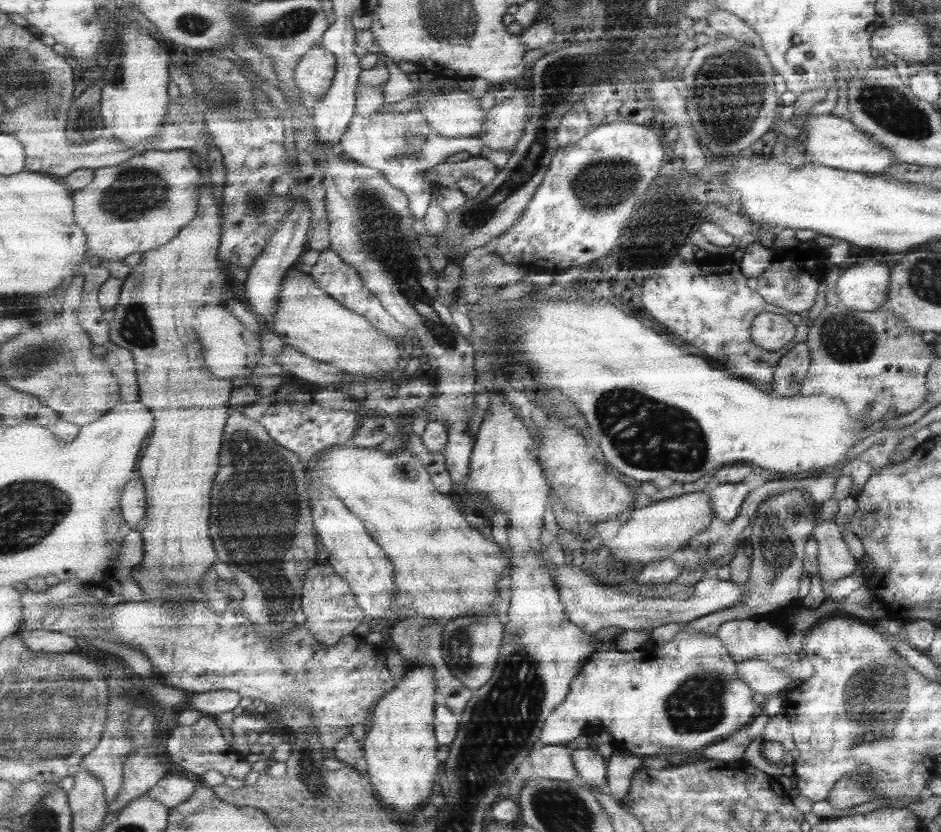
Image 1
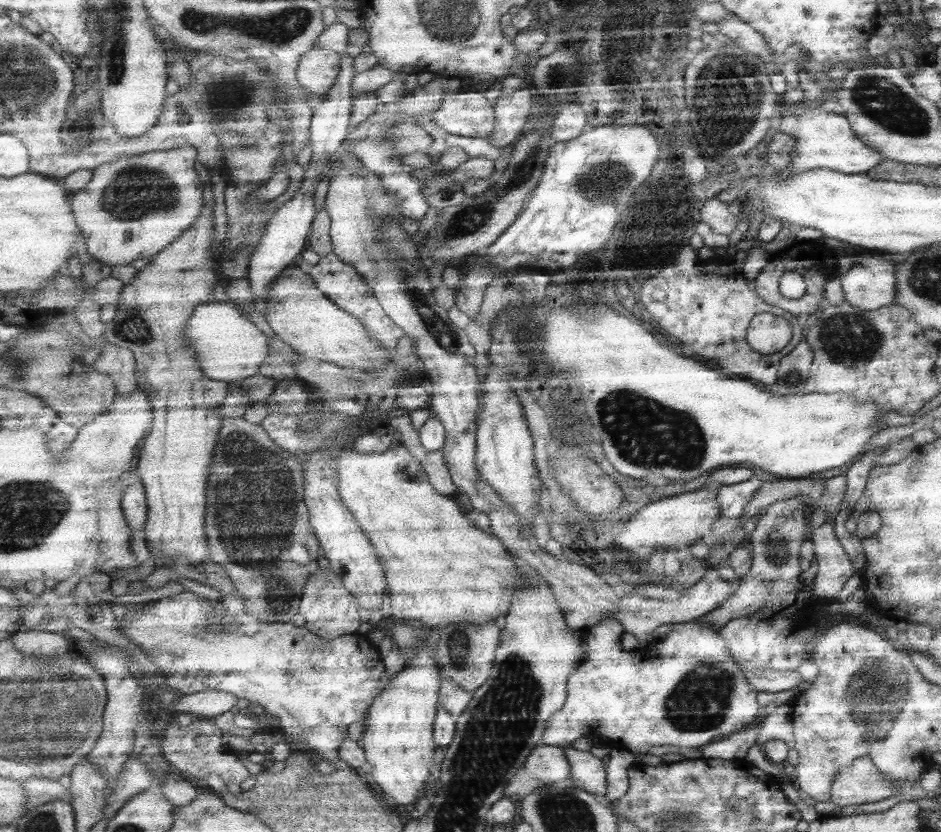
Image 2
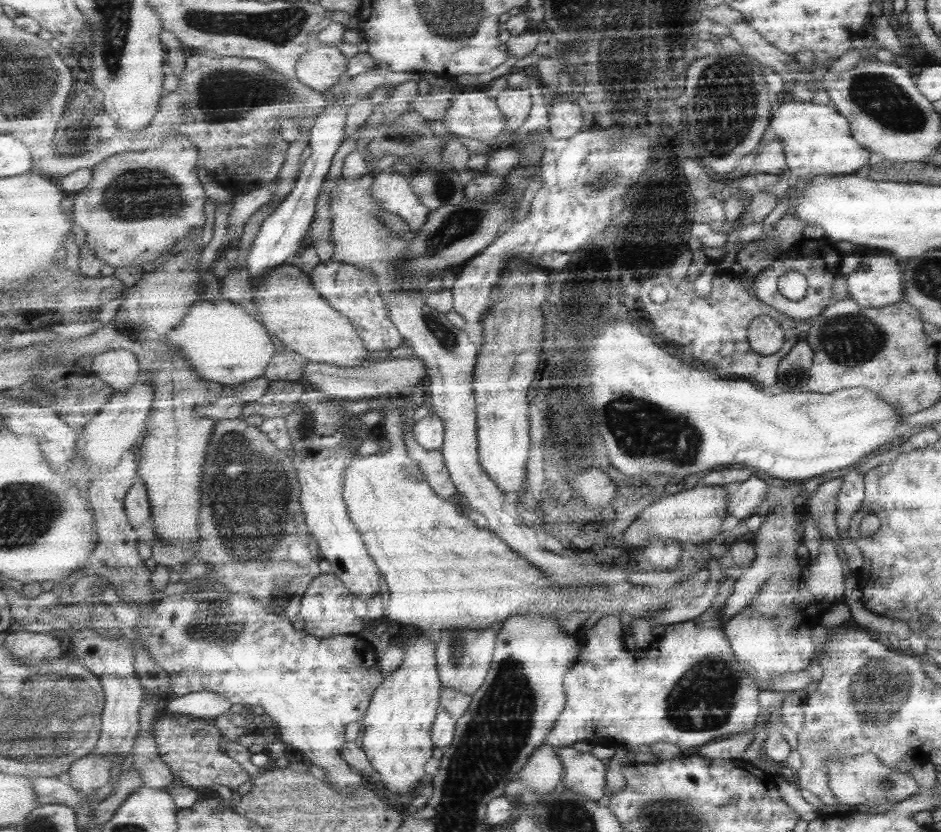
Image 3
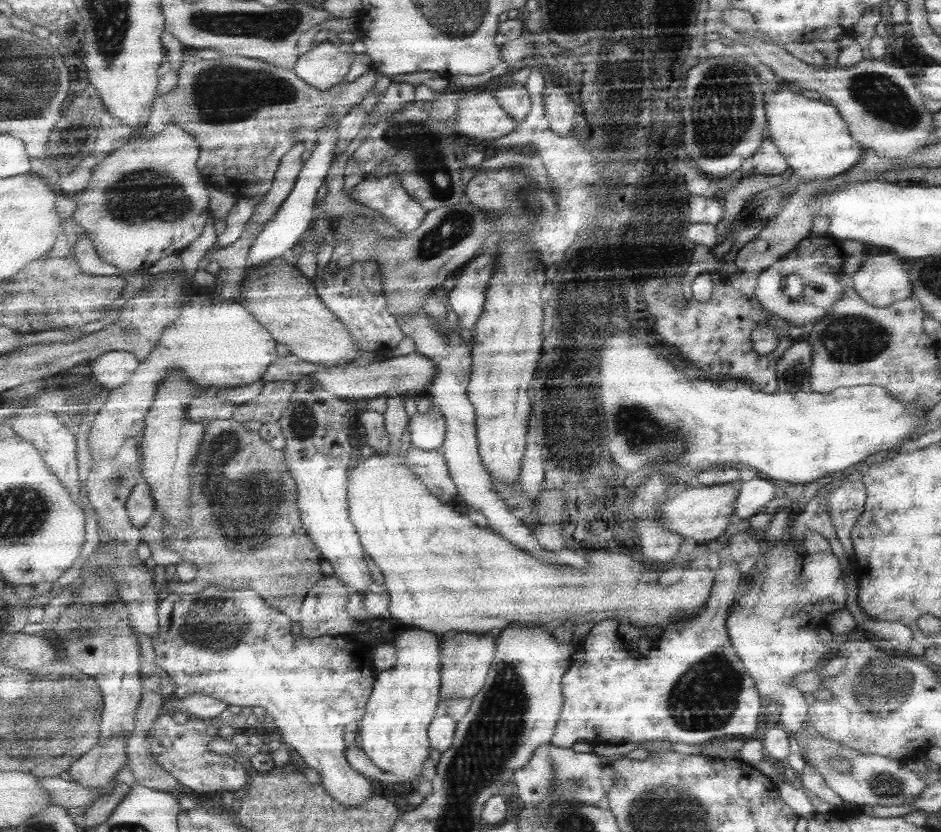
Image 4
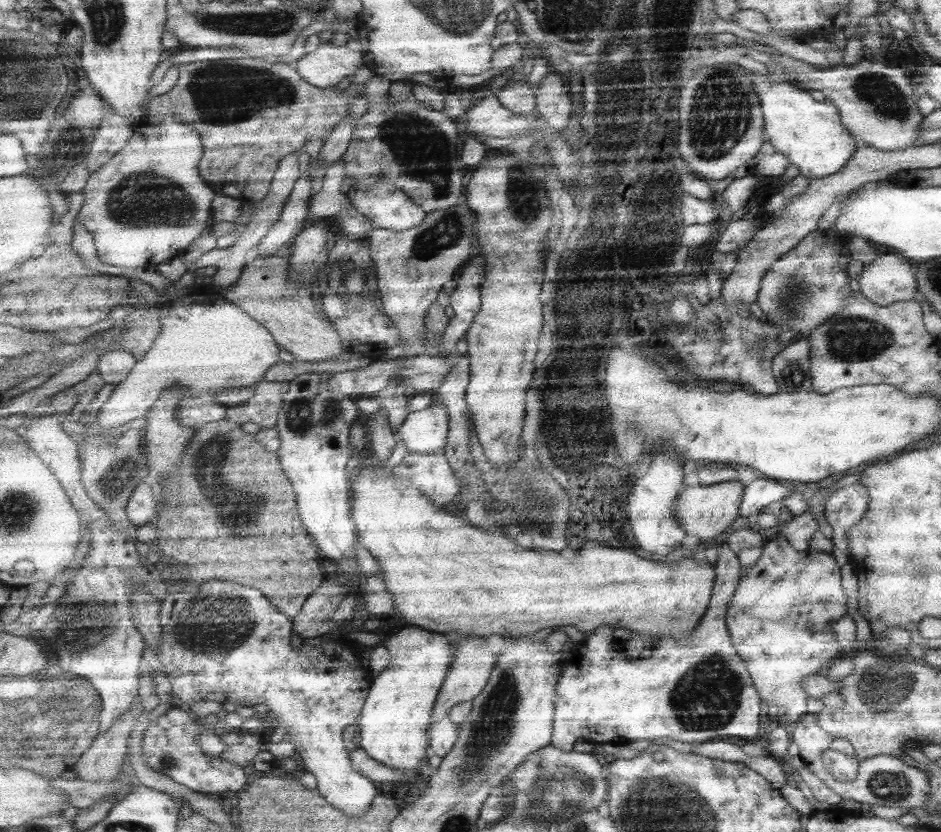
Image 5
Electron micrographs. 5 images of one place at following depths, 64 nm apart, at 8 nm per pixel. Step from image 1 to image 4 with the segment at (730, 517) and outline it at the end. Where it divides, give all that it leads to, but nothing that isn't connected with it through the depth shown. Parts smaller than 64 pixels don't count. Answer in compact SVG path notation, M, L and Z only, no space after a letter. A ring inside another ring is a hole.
M751 478L747 482L739 482L737 486L737 498L735 498L735 516L737 518L751 518L757 514L761 506L765 506L769 500L779 496L781 488L773 488L771 482Z

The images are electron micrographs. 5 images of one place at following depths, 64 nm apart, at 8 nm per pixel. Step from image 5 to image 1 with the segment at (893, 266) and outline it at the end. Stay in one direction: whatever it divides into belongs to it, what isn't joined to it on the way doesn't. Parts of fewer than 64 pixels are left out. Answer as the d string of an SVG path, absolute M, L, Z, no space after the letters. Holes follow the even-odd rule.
M873 260L847 268L835 282L837 306L857 312L875 312L887 298L889 272L887 266Z

